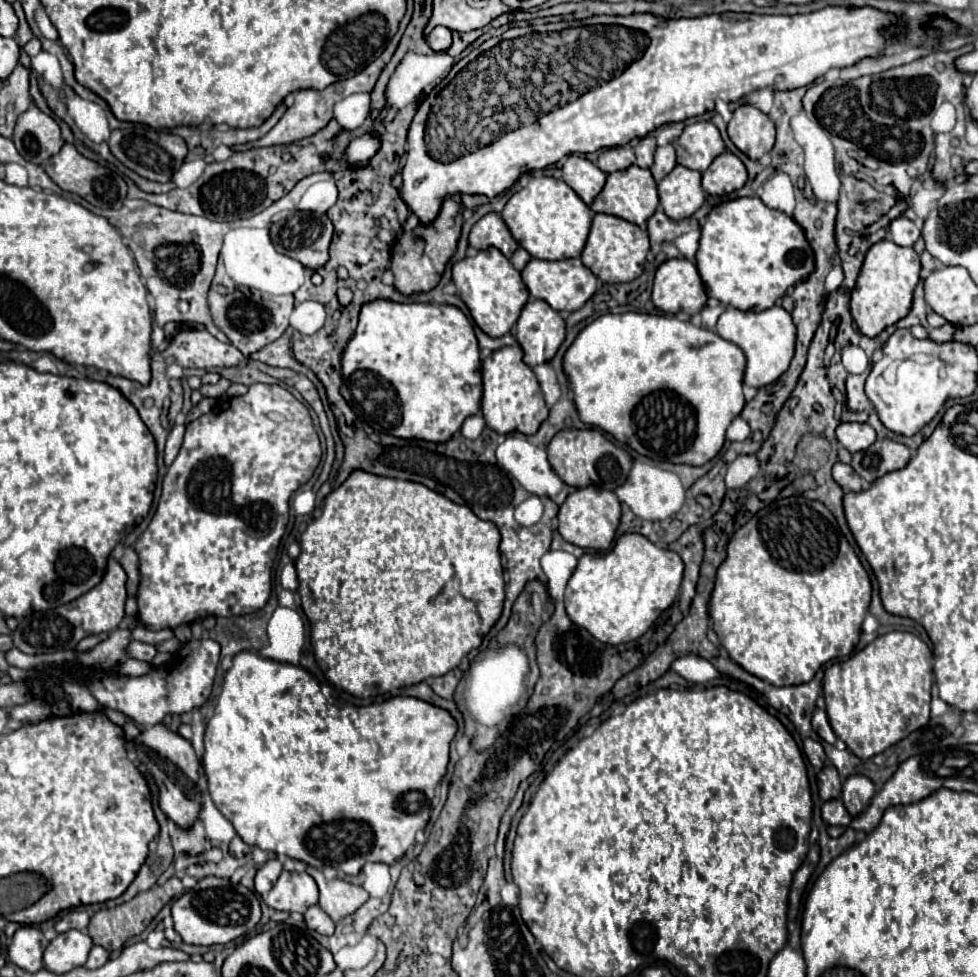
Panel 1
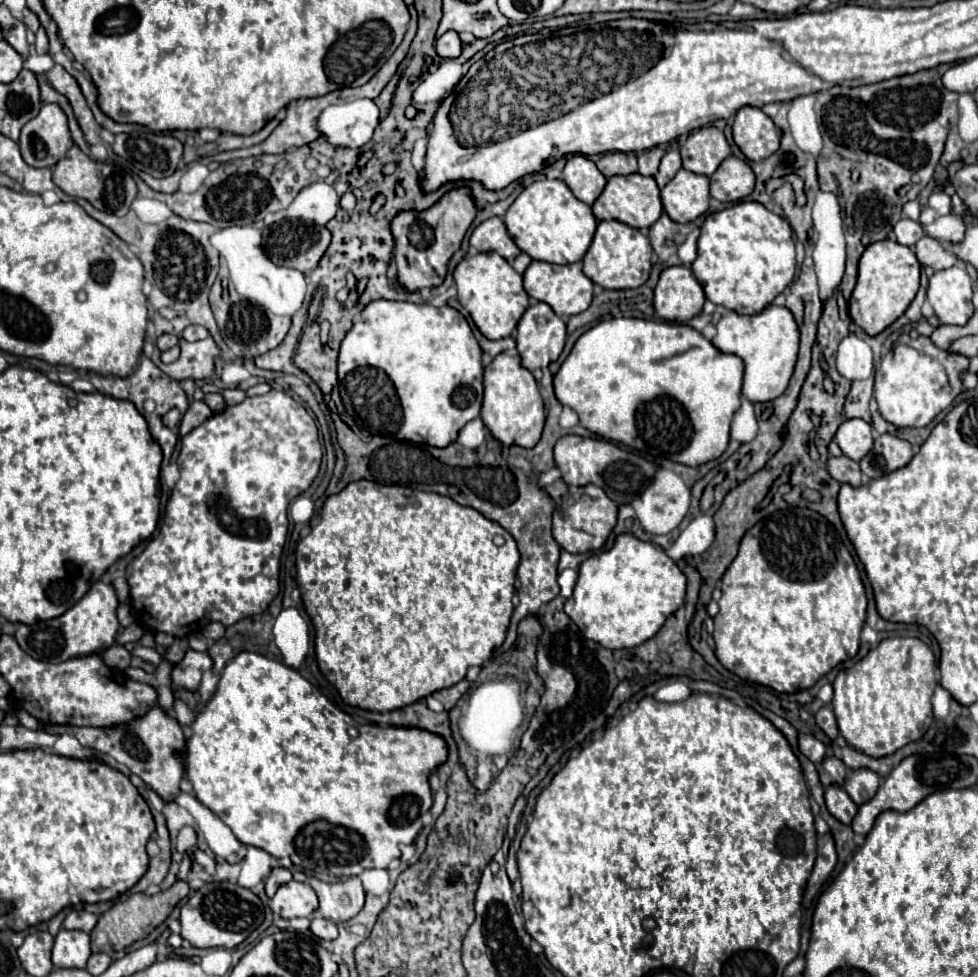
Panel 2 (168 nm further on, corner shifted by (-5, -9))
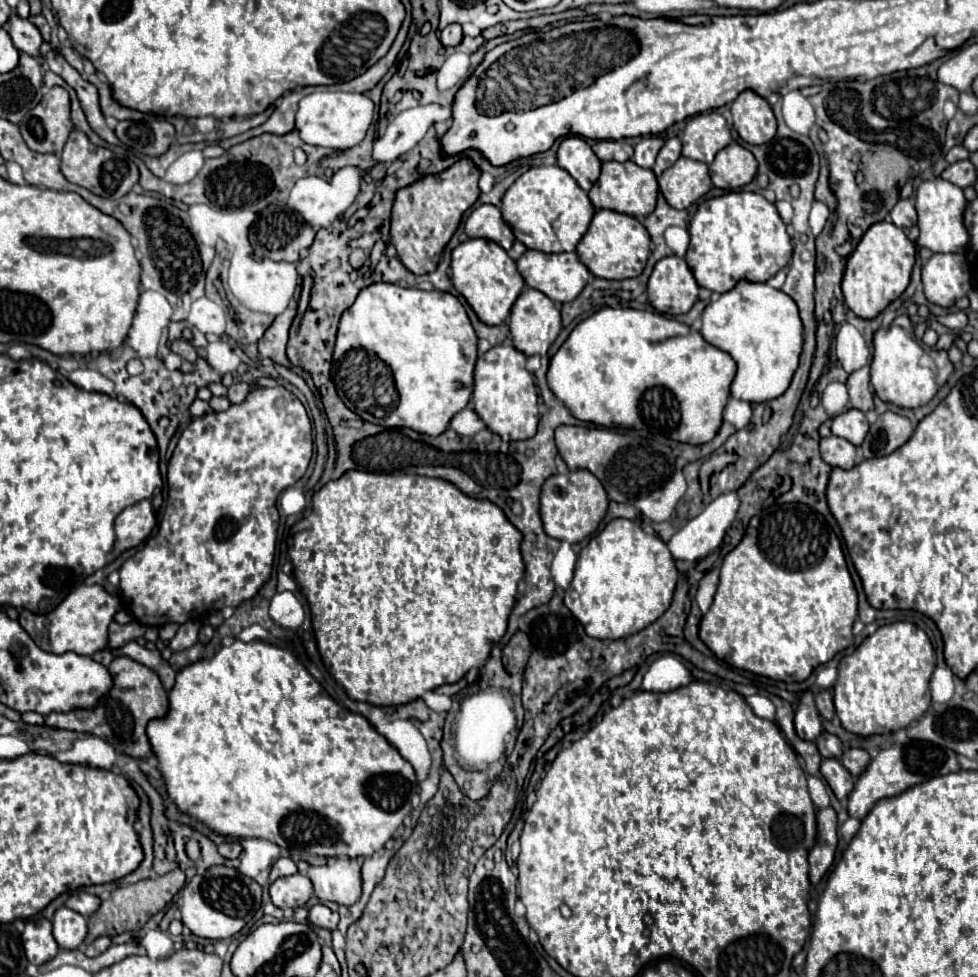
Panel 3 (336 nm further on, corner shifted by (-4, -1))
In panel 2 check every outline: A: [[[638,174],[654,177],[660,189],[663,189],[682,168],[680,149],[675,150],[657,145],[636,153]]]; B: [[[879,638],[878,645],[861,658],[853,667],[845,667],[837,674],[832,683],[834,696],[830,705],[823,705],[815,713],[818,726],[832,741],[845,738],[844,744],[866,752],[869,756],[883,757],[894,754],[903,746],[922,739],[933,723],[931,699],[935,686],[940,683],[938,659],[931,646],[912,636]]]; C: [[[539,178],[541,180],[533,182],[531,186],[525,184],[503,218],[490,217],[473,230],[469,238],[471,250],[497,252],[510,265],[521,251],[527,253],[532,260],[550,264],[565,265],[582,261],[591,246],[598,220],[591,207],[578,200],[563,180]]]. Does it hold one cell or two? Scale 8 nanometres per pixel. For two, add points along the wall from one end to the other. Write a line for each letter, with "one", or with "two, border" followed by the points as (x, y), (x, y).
A: two, border (667, 148), (662, 155), (654, 176)
B: two, border (830, 705), (836, 721), (840, 737)
C: two, border (503, 218), (508, 234), (522, 250)

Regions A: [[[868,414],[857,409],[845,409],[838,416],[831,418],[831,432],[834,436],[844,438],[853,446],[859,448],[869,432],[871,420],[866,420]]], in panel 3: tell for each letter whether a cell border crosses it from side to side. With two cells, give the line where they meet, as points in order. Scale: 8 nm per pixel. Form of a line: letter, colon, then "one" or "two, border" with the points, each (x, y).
A: one

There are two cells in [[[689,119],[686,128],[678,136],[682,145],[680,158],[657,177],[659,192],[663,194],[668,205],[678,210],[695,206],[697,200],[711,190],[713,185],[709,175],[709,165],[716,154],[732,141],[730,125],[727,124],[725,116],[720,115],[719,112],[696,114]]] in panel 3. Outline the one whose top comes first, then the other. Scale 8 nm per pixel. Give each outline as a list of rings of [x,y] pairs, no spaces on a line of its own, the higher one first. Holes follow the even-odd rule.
[[[715,111],[696,114],[689,119],[686,128],[684,128],[678,136],[682,145],[681,156],[710,165],[716,154],[718,154],[722,148],[726,148],[726,146],[731,144],[732,136],[731,130],[729,129],[730,125],[727,124],[727,119],[725,119],[724,115],[720,115],[719,112]]]
[[[680,156],[673,166],[657,177],[659,192],[668,205],[678,210],[690,209],[712,188],[709,165]]]

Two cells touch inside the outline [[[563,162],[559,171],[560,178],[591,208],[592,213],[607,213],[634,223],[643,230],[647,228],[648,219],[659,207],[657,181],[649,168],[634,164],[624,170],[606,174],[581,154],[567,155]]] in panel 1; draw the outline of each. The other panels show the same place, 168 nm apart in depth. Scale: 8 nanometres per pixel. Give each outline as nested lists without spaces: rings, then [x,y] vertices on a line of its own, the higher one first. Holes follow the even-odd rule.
[[[581,154],[567,155],[567,157],[563,159],[563,162],[564,164],[559,171],[560,178],[576,192],[576,195],[578,195],[579,199],[582,199],[582,202],[584,202],[586,206],[590,206],[591,203],[594,202],[594,199],[602,192],[608,174],[604,173],[595,163],[592,163]]]
[[[632,165],[621,171],[614,171],[608,174],[606,184],[602,192],[594,199],[589,208],[592,213],[607,213],[620,217],[629,223],[634,223],[645,230],[647,222],[659,207],[659,196],[657,190],[657,181],[649,171],[649,168]]]

